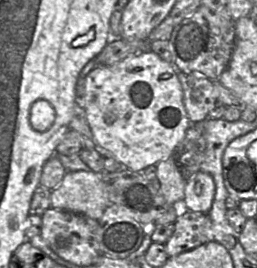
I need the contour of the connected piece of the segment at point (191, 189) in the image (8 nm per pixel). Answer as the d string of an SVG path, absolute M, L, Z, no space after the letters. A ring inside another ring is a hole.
M199 170L186 181L182 209L207 214L211 209L214 196L213 177Z

